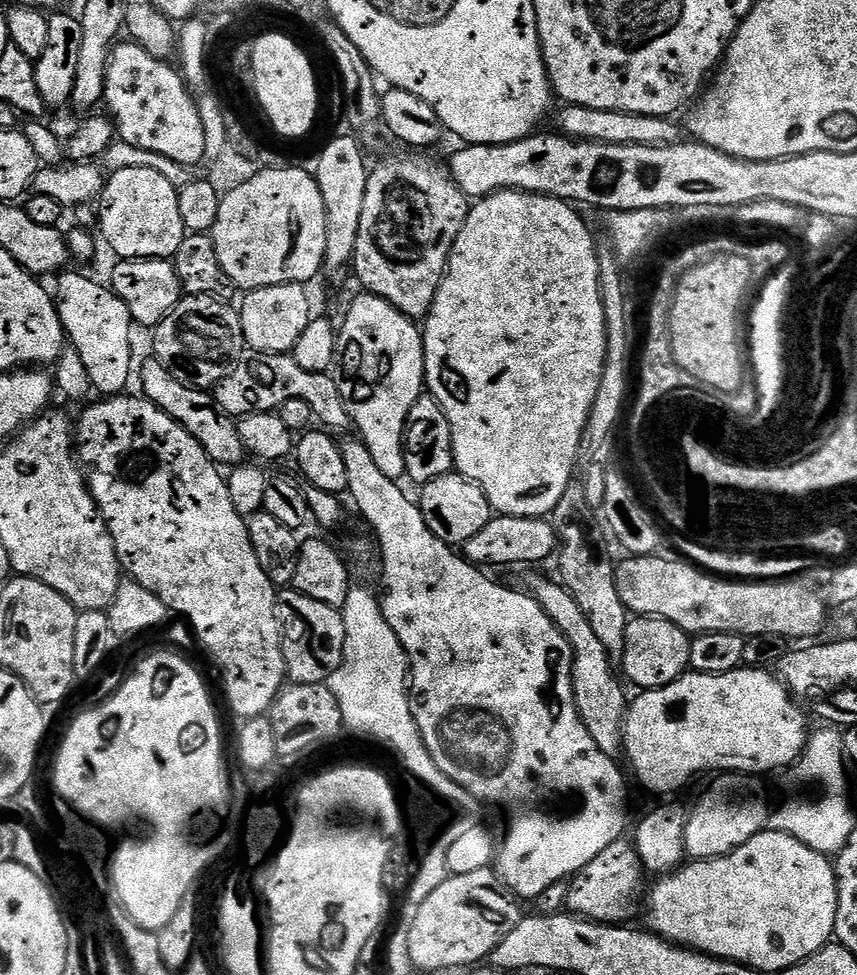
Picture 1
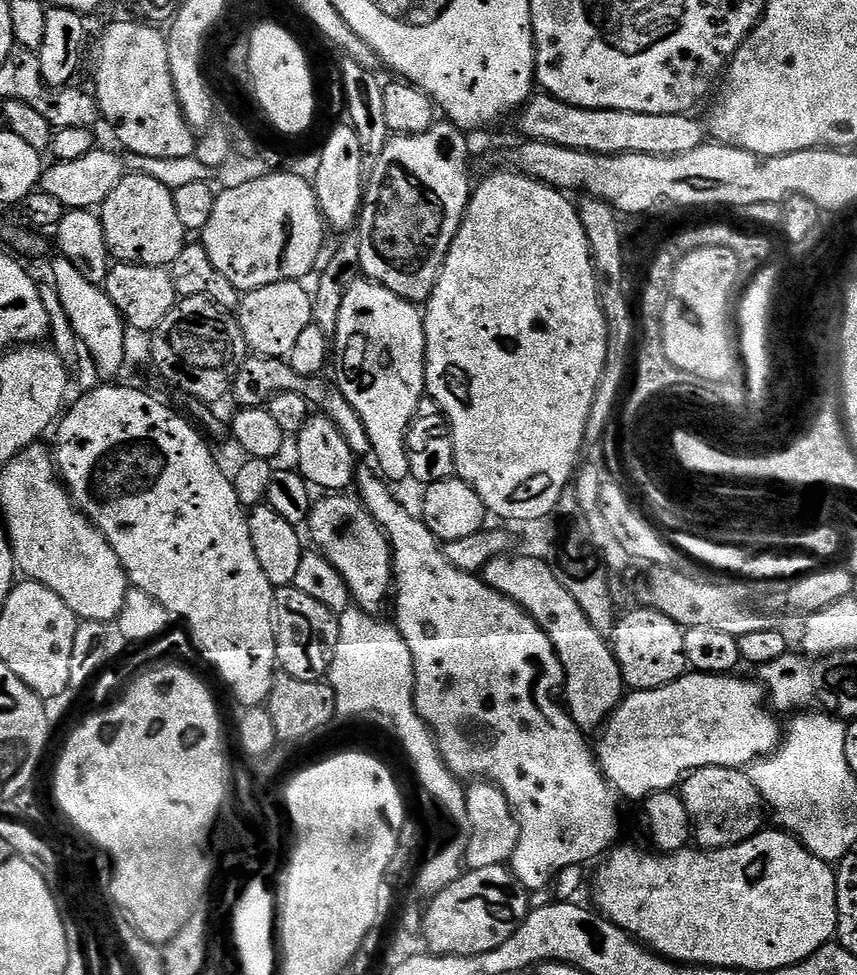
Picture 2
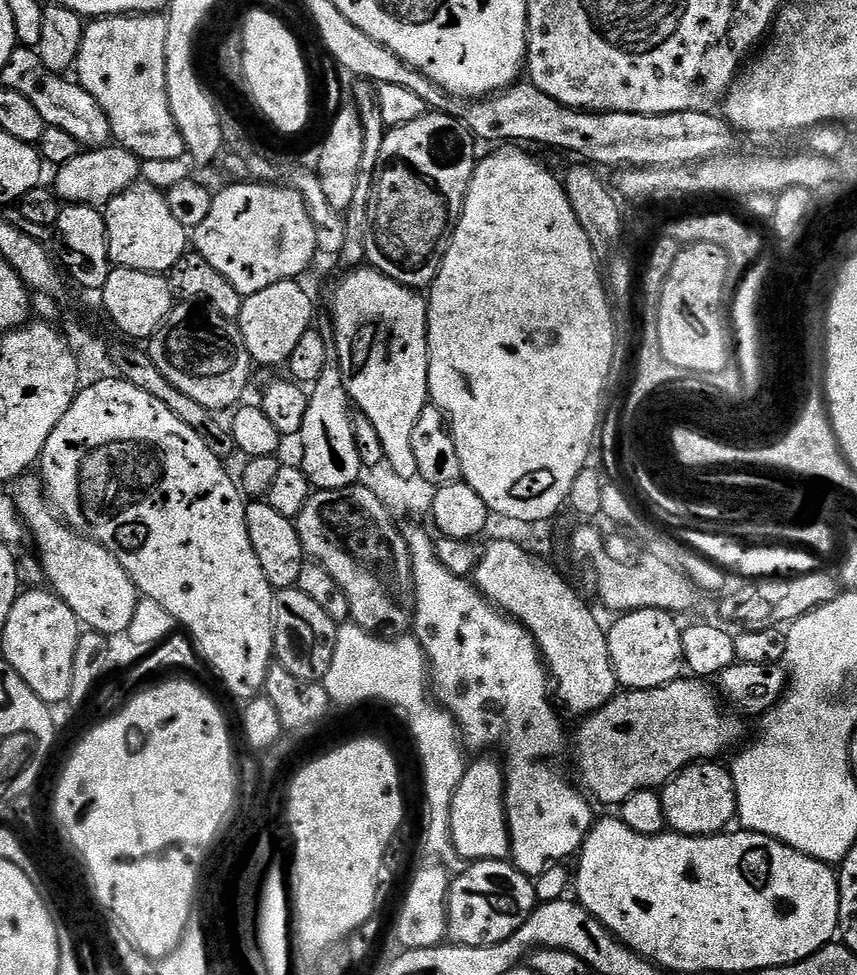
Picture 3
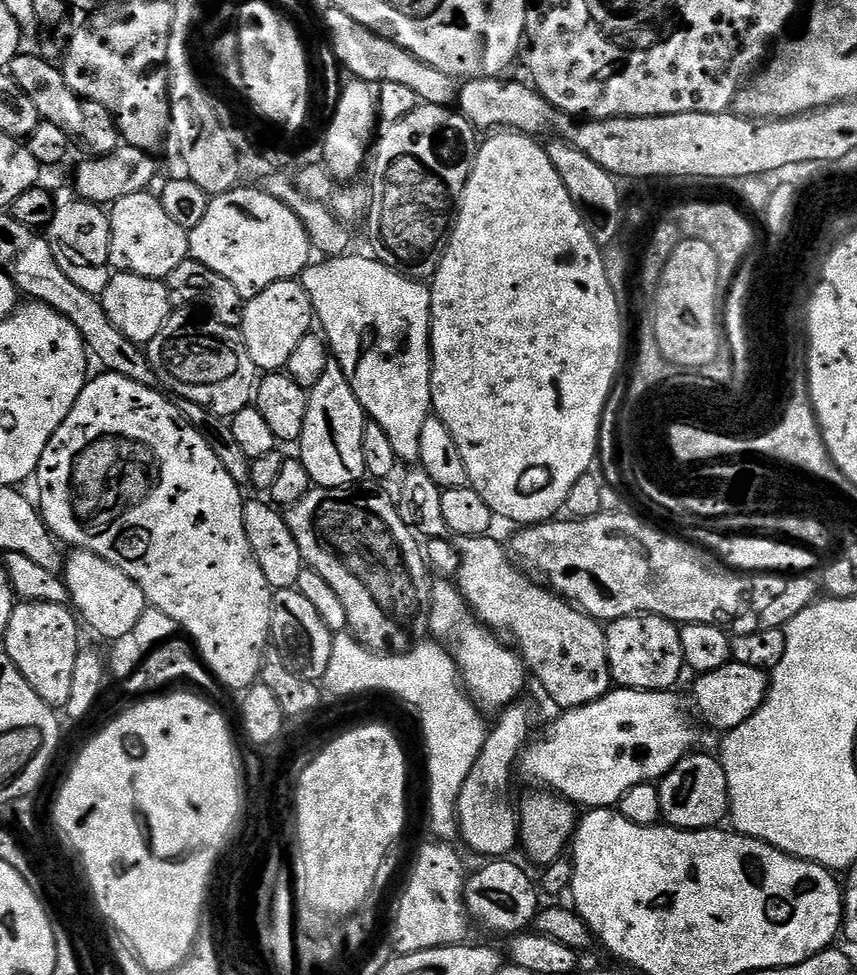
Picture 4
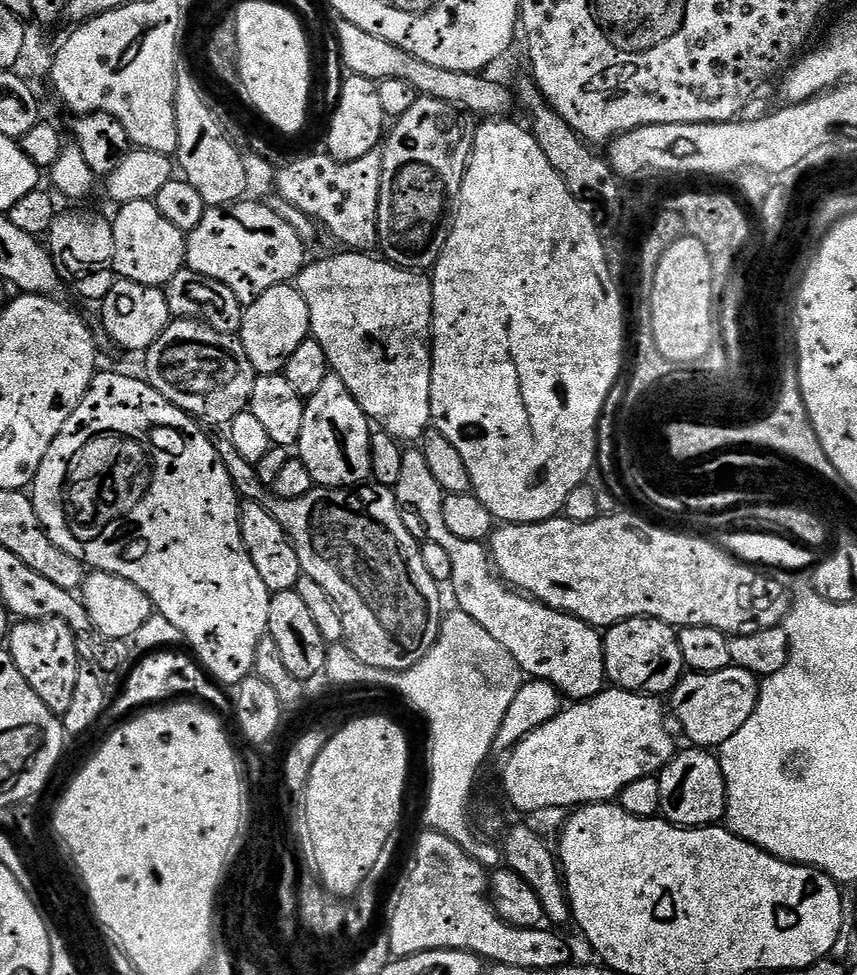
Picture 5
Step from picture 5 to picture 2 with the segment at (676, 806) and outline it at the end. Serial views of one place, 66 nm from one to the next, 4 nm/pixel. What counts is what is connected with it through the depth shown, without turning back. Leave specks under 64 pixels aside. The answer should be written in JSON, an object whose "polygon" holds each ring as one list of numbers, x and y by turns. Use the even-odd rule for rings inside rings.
{"polygon":[[710,766,699,768,689,772,684,777,678,788,678,795,684,804,684,810,691,827,694,829,694,836,705,840,708,846,727,846,741,839,742,832,739,828,743,826,744,819,755,810,758,805,758,793,752,784,752,779,747,771,738,768,723,768,722,766]]}

